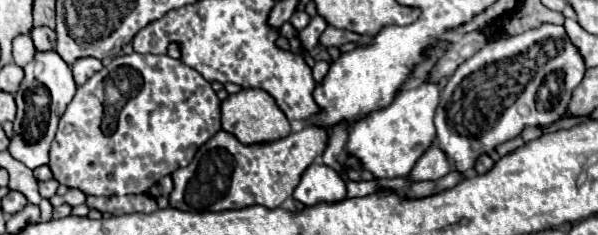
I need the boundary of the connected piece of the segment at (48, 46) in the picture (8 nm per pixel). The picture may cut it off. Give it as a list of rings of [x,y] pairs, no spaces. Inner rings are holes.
[[[35,27],[31,31],[31,37],[37,51],[51,51],[55,45],[55,31],[49,27]]]

